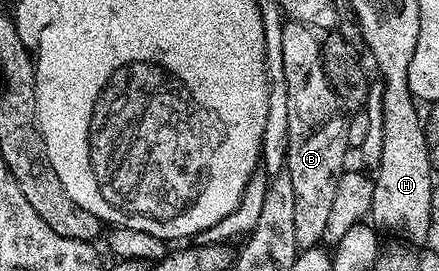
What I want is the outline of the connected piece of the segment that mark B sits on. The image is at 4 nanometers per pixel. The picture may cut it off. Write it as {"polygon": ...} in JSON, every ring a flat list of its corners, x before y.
{"polygon":[[287,20,281,32,281,58,285,72,285,92,289,104,287,161,285,171,293,182,294,227,300,250,322,243,325,224,332,211,339,178,344,174,342,161,347,150,348,119,323,67,321,38,312,27]]}

